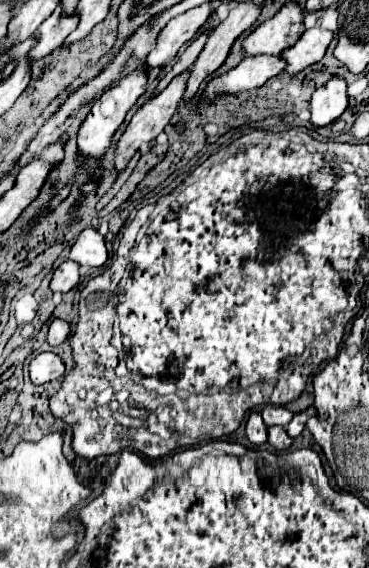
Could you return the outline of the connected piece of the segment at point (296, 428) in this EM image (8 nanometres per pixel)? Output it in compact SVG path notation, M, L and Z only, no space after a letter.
M310 407L310 409L302 411L302 413L296 413L294 419L290 421L290 425L286 427L286 433L288 433L290 437L298 437L298 435L302 433L302 429L306 427L306 421L308 421L310 417L314 417L314 415L316 415L316 409L314 409L314 407Z

